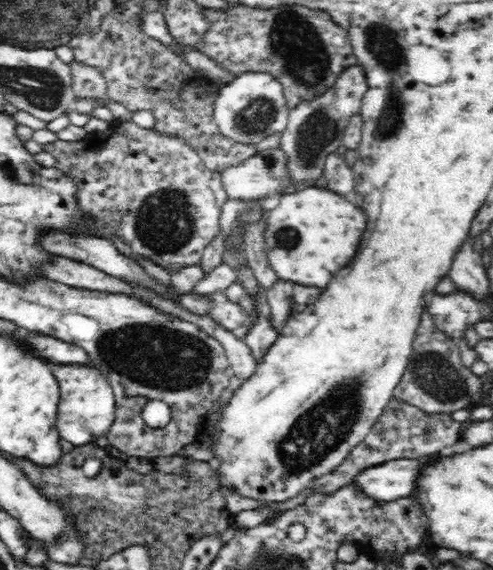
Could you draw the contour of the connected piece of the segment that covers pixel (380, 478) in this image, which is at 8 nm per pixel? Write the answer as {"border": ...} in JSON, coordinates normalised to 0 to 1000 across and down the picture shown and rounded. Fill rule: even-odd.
{"border":[[[895,798],[862,805],[797,805],[740,823],[720,842],[748,872],[787,882],[838,868],[850,851],[846,840],[870,816],[886,812],[886,805],[895,805]]]}

